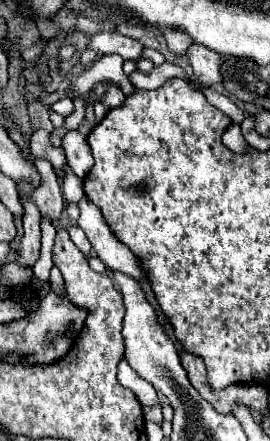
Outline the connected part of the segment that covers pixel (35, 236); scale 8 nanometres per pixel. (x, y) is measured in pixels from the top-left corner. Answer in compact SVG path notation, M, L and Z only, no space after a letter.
M22 182L18 184L18 192L20 192L20 200L24 204L24 216L22 216L22 222L24 222L24 238L18 246L18 258L16 262L24 268L32 268L40 256L40 212L38 208L34 206L32 200L28 200L28 194L32 192L34 188L28 184L28 182Z

